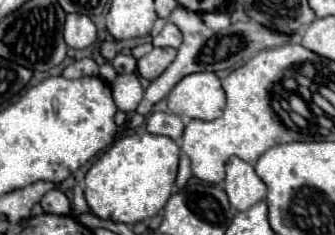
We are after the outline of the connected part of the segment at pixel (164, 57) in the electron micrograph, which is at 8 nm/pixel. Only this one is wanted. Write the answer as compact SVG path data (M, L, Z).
M153 48L149 54L141 56L137 62L139 76L147 80L155 80L177 56L175 48Z

